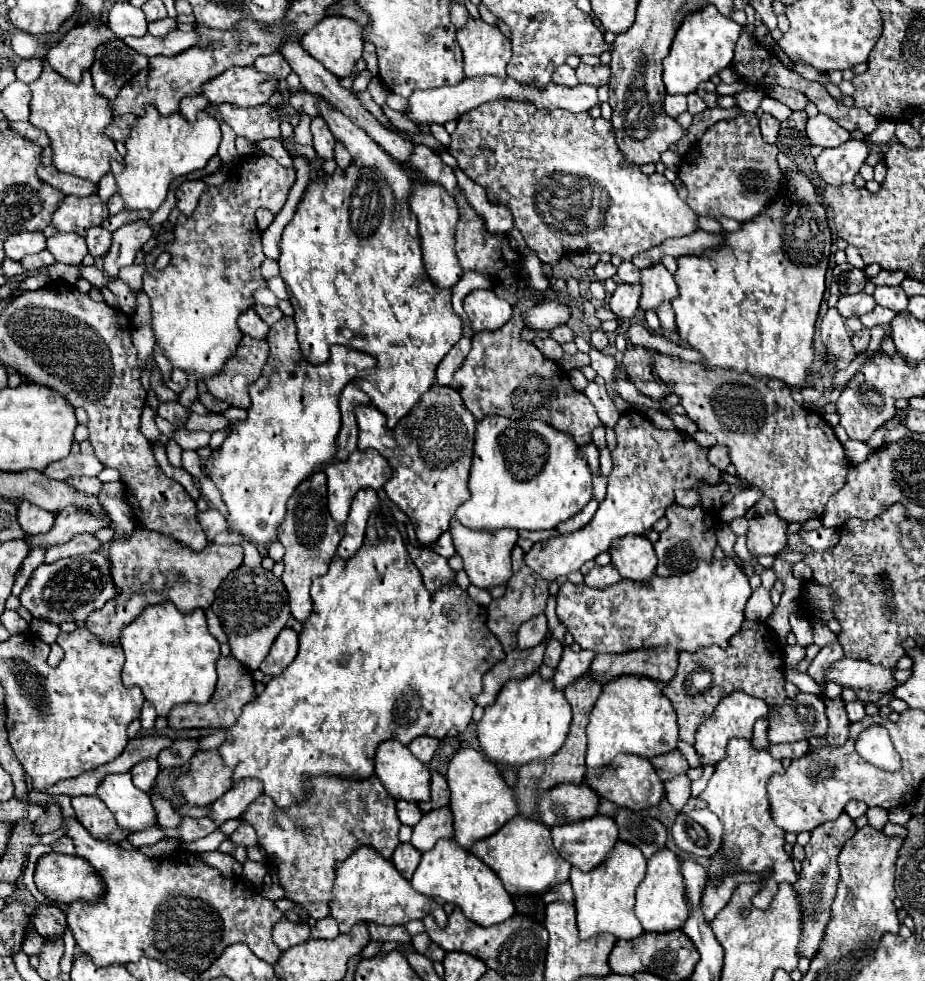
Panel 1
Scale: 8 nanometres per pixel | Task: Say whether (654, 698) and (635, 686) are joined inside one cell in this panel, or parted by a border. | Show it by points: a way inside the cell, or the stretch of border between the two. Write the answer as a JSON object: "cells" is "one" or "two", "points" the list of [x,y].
{"cells":"one","points":[[645,693]]}

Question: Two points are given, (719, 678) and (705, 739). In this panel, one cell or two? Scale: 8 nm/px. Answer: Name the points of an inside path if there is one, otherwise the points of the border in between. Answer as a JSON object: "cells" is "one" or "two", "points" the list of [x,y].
{"cells":"two","points":[[693,745],[695,743],[696,729],[705,720],[710,718],[710,715],[720,704],[720,701],[736,691],[744,693]]}

